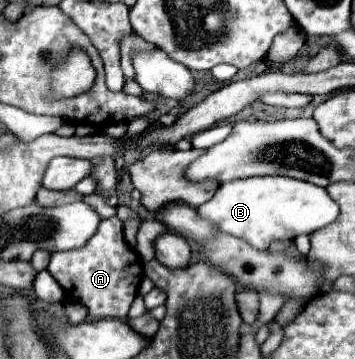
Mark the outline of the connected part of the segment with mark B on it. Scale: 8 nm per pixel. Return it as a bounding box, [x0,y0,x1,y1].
[196,177,338,251]

